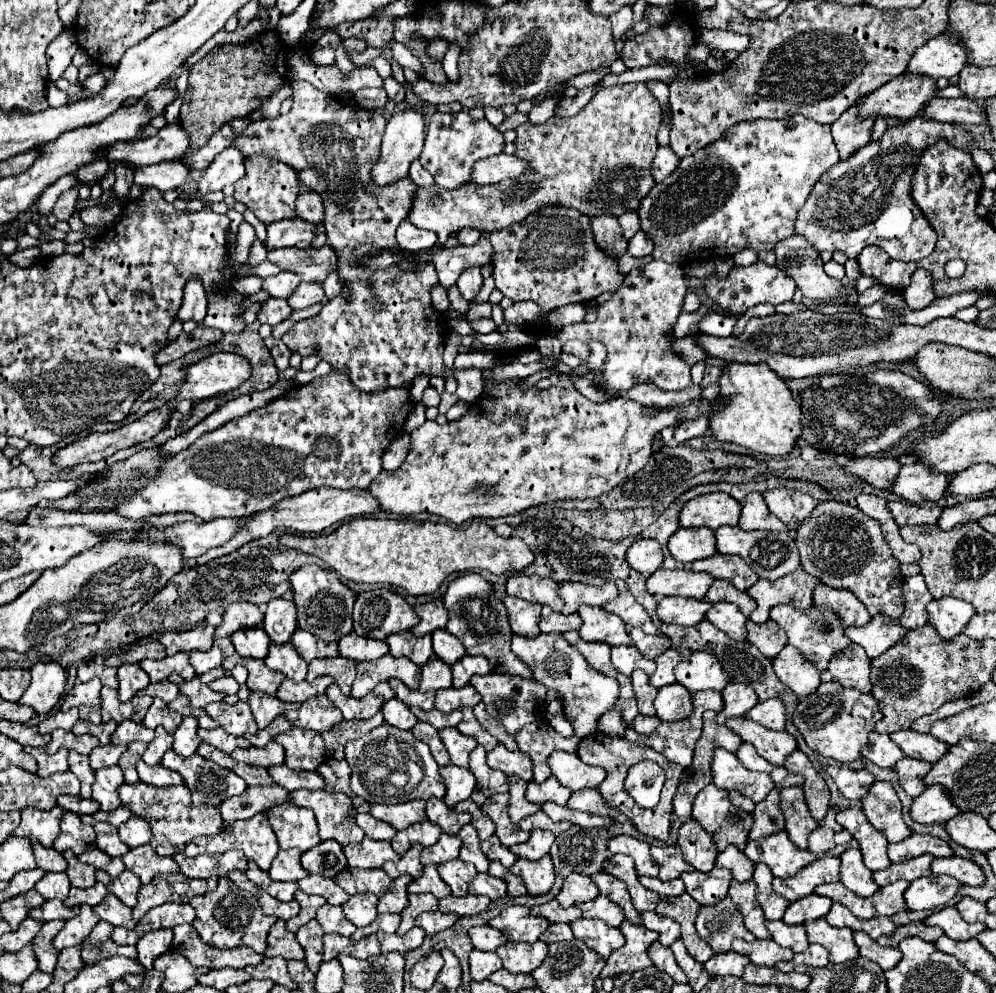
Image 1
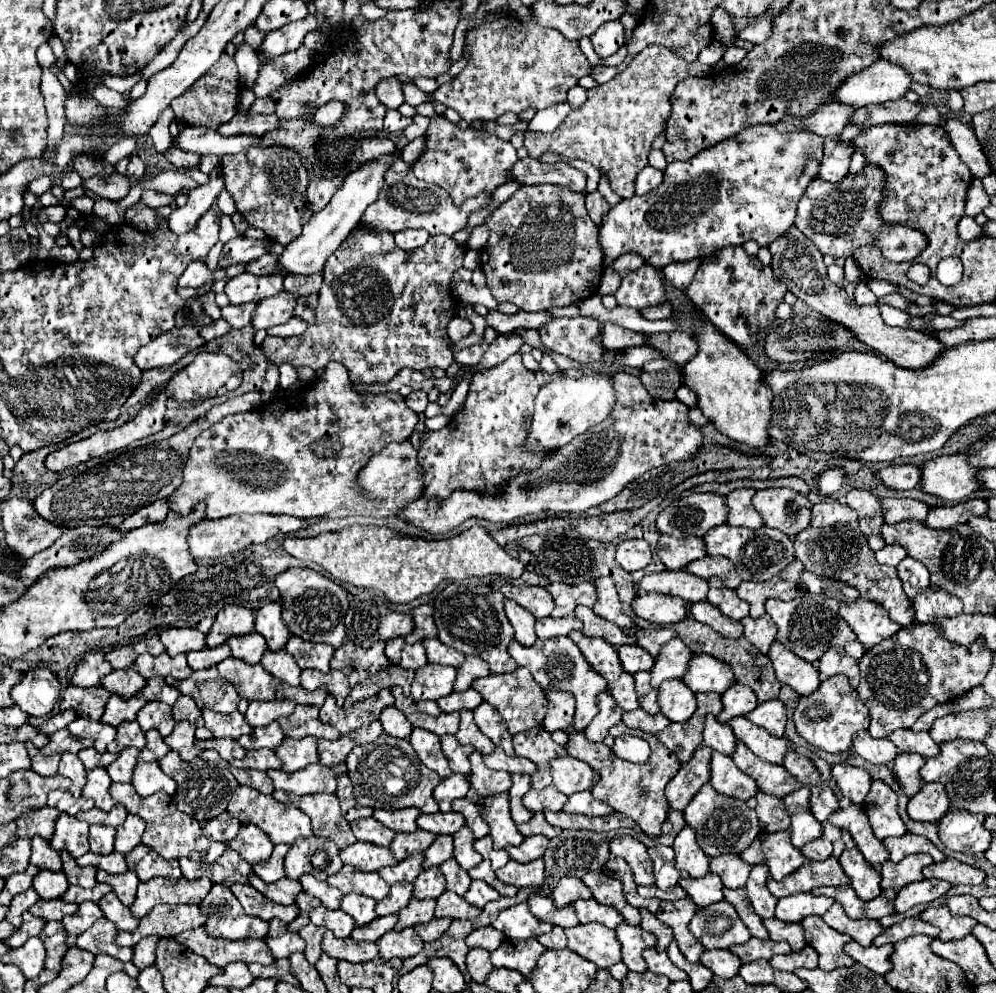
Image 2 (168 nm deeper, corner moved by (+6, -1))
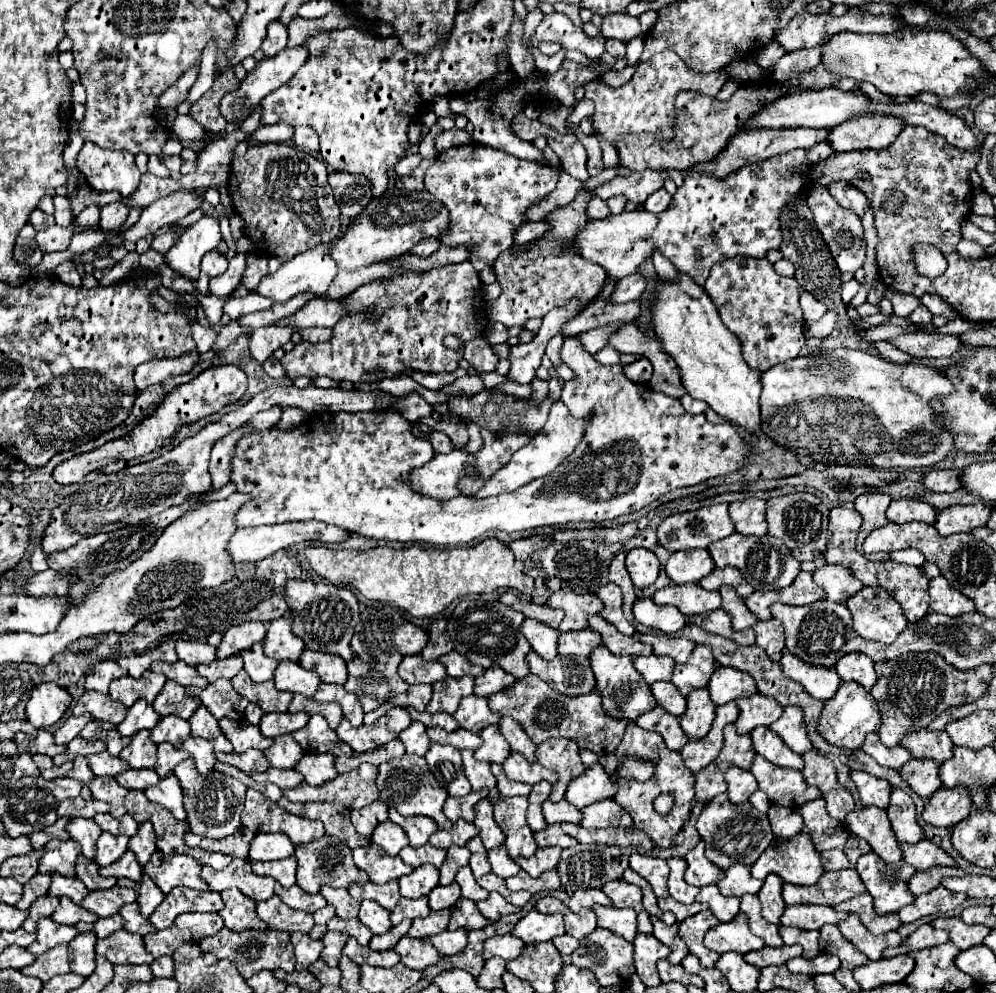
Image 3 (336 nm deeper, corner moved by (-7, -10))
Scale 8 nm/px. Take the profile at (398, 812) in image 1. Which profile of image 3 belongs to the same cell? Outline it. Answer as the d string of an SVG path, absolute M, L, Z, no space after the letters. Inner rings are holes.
M390 810L390 820L406 832L406 836L410 838L410 846L414 846L414 848L424 846L428 842L430 834L438 830L436 822L428 816L410 816L408 818L408 816L398 814L396 810Z

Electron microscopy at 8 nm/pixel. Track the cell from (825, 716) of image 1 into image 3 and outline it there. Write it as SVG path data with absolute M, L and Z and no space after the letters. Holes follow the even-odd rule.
M842 682L838 692L834 694L834 698L826 702L816 730L832 746L858 750L858 748L862 748L866 734L878 732L880 724L882 724L882 720L880 720L880 712L878 712L878 702L872 698L872 694L856 682Z

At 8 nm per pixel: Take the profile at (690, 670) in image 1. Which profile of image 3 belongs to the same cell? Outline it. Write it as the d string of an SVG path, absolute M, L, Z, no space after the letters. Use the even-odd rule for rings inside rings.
M718 666L708 682L708 692L710 698L716 706L732 702L736 698L746 698L756 692L756 682L752 680L750 674L736 670L736 668L726 668Z

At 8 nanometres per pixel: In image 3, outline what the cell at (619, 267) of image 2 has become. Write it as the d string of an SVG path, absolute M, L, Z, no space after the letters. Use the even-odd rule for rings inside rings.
M640 272L630 274L628 278L622 278L616 284L616 302L638 300L644 290L646 290L646 278Z

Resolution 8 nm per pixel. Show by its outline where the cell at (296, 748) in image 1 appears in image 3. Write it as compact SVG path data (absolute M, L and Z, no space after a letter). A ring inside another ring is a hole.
M304 754L294 768L312 786L322 784L322 782L326 782L338 774L334 768L334 756L332 754Z

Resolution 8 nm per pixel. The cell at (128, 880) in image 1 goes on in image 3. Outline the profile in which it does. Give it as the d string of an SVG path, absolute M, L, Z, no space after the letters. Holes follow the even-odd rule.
M144 874L140 882L130 882L128 878L120 878L118 886L122 888L132 888L136 892L136 902L140 906L142 916L150 916L154 908L164 900L164 894L158 890L158 886Z

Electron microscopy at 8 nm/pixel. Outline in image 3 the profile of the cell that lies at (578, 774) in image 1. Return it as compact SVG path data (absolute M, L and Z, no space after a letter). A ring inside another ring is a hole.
M600 762L588 766L578 778L572 778L566 788L566 800L576 808L584 808L592 802L612 798L618 790L618 784L610 780Z

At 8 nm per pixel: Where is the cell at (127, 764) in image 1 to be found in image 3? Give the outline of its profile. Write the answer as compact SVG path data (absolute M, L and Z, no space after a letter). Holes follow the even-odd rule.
M144 768L144 770L126 770L124 774L118 774L116 780L120 786L128 790L146 790L154 786L160 780L160 776L156 774L154 768Z

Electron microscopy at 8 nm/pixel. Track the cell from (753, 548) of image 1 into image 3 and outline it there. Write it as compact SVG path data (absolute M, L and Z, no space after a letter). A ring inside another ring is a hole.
M734 532L728 538L722 538L722 542L714 542L708 548L710 556L714 558L714 564L718 568L726 568L726 566L734 566L740 568L744 578L754 586L754 590L780 590L786 588L794 582L794 578L800 572L800 562L794 558L792 550L788 550L788 546L784 546L784 542L780 542L778 538L772 536L744 536Z

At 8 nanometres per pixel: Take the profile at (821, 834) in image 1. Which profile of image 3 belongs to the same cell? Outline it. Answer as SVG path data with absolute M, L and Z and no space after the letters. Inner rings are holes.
M826 850L820 854L824 870L842 870L848 868L848 858L842 850Z

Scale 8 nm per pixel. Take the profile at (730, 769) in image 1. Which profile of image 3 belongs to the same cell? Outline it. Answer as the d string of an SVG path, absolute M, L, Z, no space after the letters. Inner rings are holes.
M730 768L726 772L726 782L728 782L726 794L734 804L742 804L758 788L758 782L752 776L752 772L740 770L740 768Z

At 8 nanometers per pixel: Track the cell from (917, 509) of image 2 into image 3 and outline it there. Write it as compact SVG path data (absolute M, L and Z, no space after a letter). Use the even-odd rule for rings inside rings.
M900 498L900 500L890 502L886 516L888 516L888 522L894 522L894 524L904 524L904 522L912 522L912 520L918 520L924 524L934 524L936 510L930 504L914 500L914 498Z

